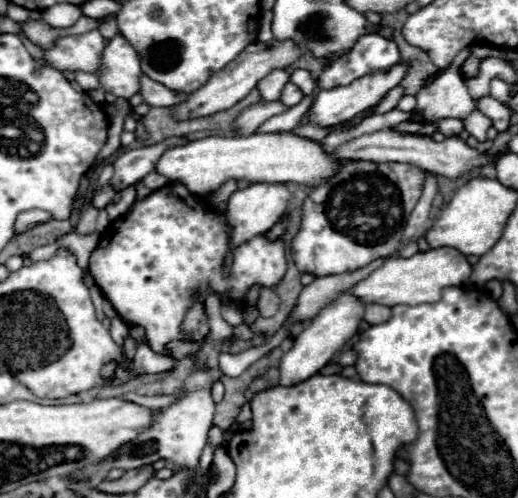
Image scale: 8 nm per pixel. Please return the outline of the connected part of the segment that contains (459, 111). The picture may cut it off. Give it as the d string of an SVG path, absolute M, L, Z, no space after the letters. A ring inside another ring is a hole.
M469 48L459 52L459 56L453 60L453 66L443 72L443 76L419 90L415 110L421 112L427 122L437 122L441 118L467 118L475 110L473 98L465 88L465 80L457 72L459 64L467 56Z

